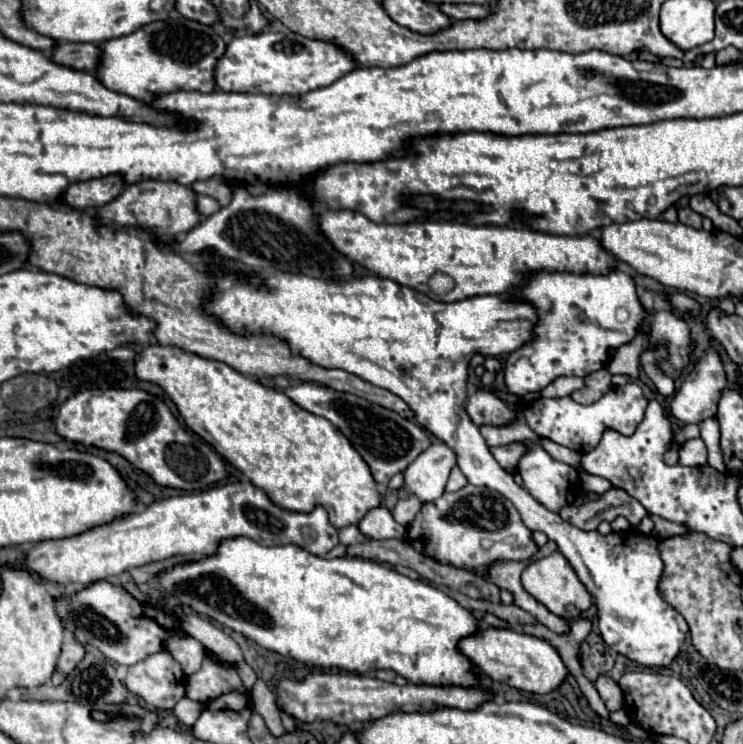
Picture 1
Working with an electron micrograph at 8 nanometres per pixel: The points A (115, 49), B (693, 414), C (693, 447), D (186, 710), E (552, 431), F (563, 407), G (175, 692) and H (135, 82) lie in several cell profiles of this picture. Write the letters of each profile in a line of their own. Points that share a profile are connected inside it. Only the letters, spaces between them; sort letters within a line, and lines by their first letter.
A H
B
C
D
E F
G

